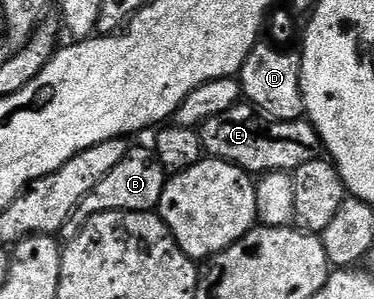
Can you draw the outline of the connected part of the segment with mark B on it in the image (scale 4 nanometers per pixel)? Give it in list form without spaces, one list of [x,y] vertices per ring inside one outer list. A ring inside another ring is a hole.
[[[131,146],[124,161],[120,161],[120,165],[116,165],[116,169],[112,169],[112,173],[108,173],[108,177],[104,177],[104,181],[100,181],[100,185],[96,185],[88,197],[84,197],[84,201],[80,201],[72,217],[62,226],[61,238],[69,241],[76,237],[89,219],[105,211],[154,211],[166,188],[167,178],[168,172],[149,146]]]

